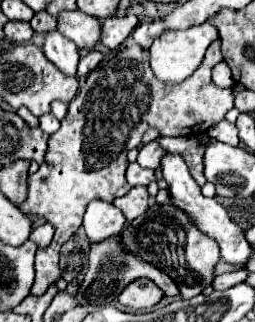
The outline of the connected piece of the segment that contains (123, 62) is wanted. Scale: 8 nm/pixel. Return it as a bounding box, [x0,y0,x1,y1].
[20,40,234,296]

